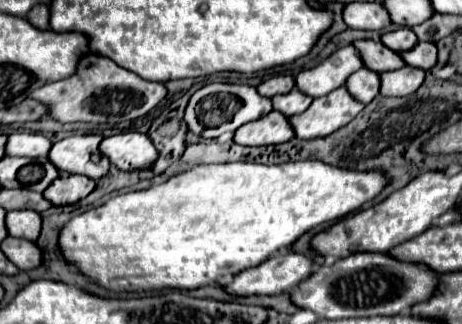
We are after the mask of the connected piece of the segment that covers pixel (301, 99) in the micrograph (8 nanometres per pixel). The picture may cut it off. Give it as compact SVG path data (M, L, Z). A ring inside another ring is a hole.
M293 88L289 94L279 94L279 96L273 96L271 98L273 102L273 108L279 110L281 114L285 114L287 118L293 116L293 114L301 114L309 108L309 104L313 102L311 96L305 96L303 92L299 92L297 88Z

